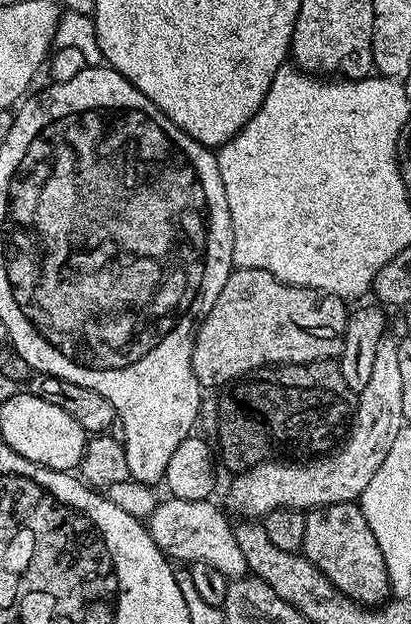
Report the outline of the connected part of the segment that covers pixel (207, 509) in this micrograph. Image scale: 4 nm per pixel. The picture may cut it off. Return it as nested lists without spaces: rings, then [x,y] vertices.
[[[173,496],[167,500],[159,500],[148,518],[150,538],[161,553],[175,562],[182,561],[178,563],[212,563],[212,567],[216,567],[216,571],[224,571],[228,579],[237,579],[247,574],[246,560],[244,555],[240,555],[234,525],[229,521],[231,518],[225,512],[222,514],[213,505],[213,500],[193,501]]]

